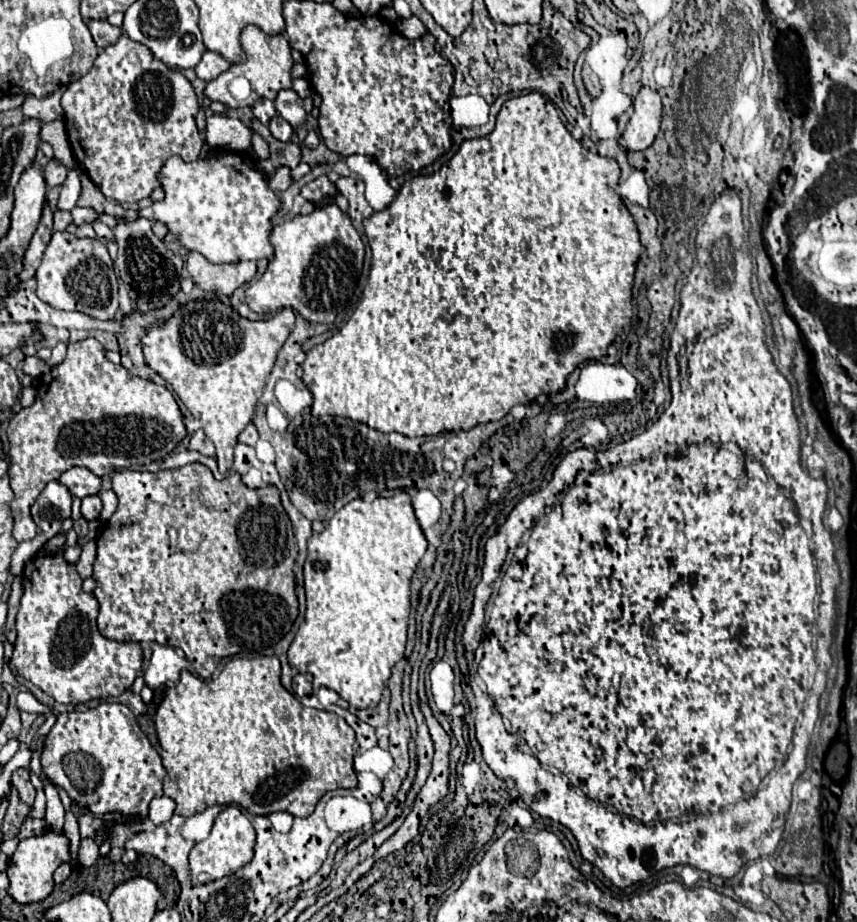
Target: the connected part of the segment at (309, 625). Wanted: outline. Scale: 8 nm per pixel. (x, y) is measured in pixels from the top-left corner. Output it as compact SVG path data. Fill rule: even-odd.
M406 491L388 499L378 497L372 503L354 499L334 513L322 533L314 533L308 539L308 557L304 563L306 627L296 631L288 649L288 661L300 673L312 675L313 692L321 687L334 689L352 707L360 709L380 703L384 681L404 655L410 615L410 579L426 547L426 537L414 517Z

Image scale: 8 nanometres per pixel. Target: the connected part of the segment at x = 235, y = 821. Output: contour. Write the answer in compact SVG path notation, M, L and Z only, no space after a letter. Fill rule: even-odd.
M226 807L214 821L214 827L210 835L196 843L190 851L190 877L192 883L205 884L217 879L222 879L224 875L230 875L238 871L242 865L246 865L254 857L254 827L246 819L246 815L238 807Z

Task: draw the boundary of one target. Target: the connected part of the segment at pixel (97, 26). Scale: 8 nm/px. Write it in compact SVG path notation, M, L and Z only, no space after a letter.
M90 19L86 25L88 25L88 29L90 29L92 37L94 37L94 43L96 43L100 49L112 45L112 43L122 35L122 31L120 31L118 27L112 27L108 21L92 21L92 19Z

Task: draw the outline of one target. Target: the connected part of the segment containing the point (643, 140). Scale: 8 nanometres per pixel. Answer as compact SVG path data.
M642 87L634 99L634 113L622 133L622 141L630 151L648 149L660 129L662 101L658 91L650 87Z

